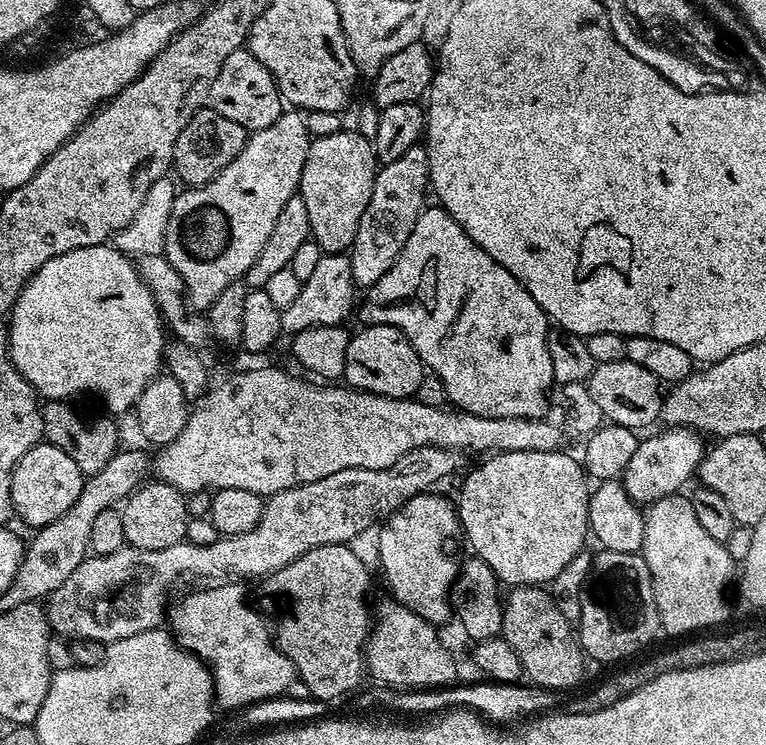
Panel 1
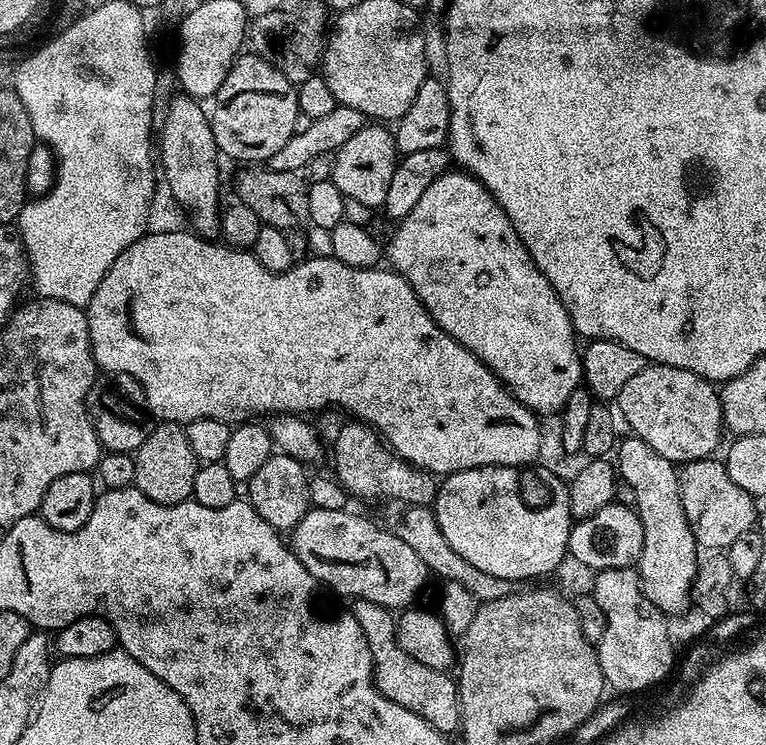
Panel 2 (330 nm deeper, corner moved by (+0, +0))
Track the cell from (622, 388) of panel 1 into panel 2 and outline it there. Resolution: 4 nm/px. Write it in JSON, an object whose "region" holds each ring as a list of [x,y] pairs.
{"region":[[[645,363],[644,368],[622,386],[619,404],[619,415],[624,415],[625,422],[632,427],[629,428],[631,435],[642,438],[650,450],[658,450],[662,458],[677,466],[709,459],[720,444],[720,435],[726,432],[717,385],[678,366]]]}

